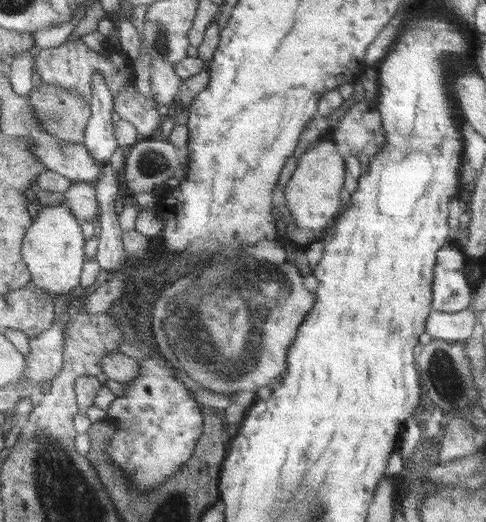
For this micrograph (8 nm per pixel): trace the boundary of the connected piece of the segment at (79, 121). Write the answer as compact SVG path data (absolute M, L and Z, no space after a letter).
M42 82L29 96L37 117L49 133L61 141L85 142L93 110L79 92Z

